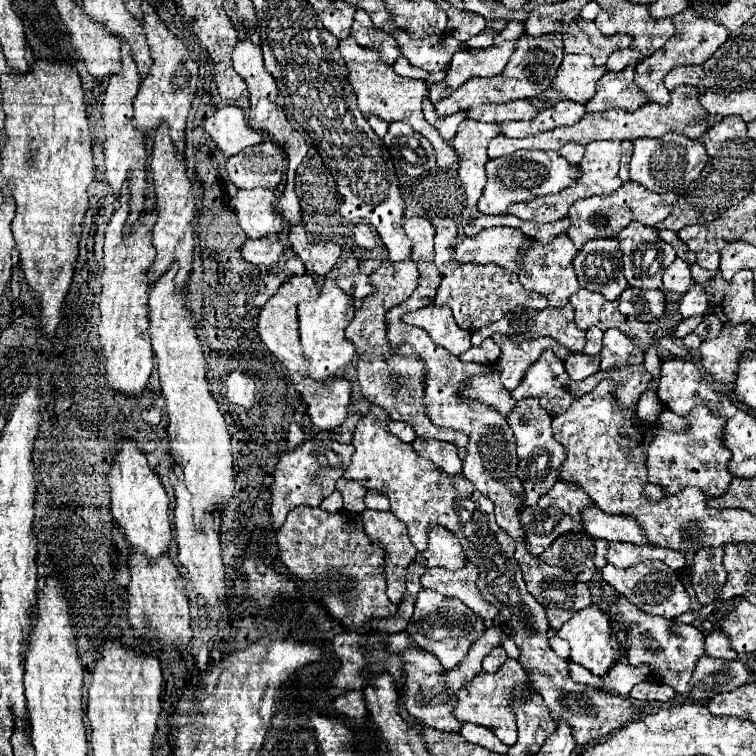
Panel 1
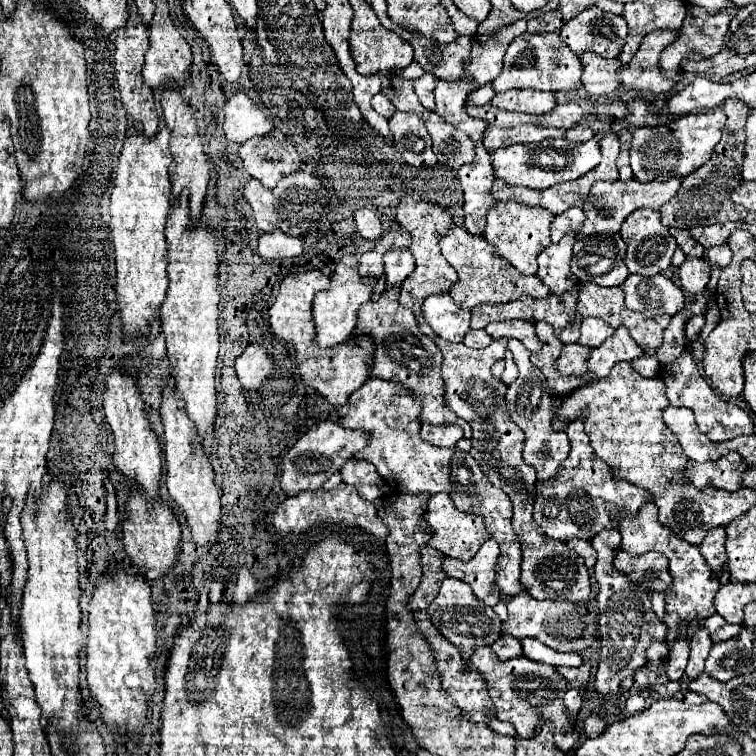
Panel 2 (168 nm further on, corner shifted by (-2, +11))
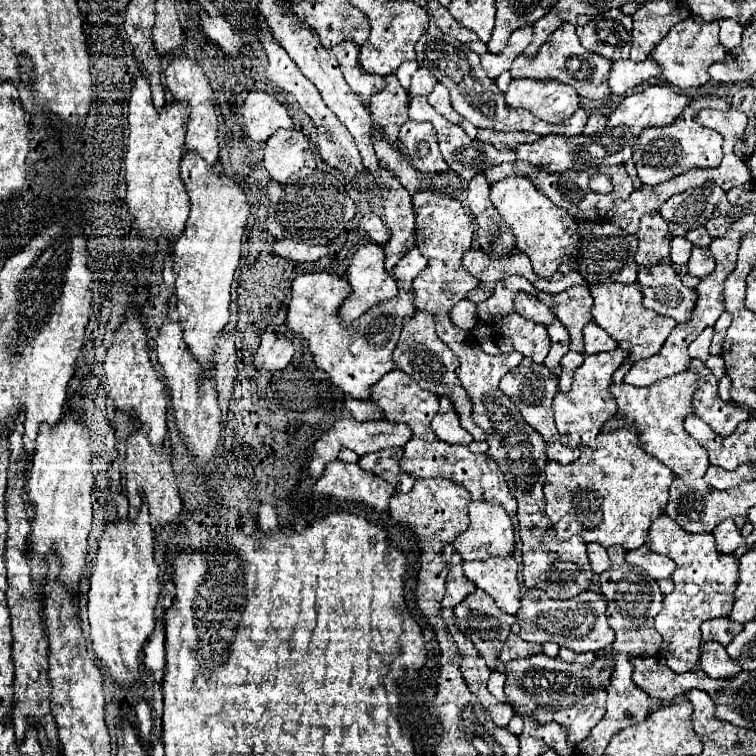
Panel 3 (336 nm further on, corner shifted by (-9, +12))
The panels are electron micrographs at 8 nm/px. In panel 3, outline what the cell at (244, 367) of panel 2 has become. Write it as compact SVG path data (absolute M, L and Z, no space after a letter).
M264 332L262 334L262 344L256 352L254 366L258 370L268 370L268 372L278 372L288 366L288 362L294 356L294 346L288 340L278 338L274 332Z

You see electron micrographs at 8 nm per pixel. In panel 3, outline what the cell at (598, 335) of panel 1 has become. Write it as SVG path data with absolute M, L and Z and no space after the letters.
M590 322L584 328L584 354L598 354L604 350L616 350L616 348L618 348L618 342L602 328L598 328L594 322Z

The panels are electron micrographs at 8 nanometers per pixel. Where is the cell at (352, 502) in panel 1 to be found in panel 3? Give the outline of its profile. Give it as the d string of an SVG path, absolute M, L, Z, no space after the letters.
M388 448L388 450L380 450L368 456L360 458L360 466L364 470L374 472L380 478L386 478L388 482L392 482L394 486L400 482L404 470L400 468L400 458L404 456L402 448Z

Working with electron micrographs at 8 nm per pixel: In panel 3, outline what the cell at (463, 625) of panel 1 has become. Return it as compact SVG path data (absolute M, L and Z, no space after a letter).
M476 590L470 600L458 604L454 608L454 614L458 628L466 632L478 652L482 652L482 656L486 658L488 668L494 670L498 666L502 644L506 642L512 624L518 618L504 614L500 608L496 608L494 600L482 590Z

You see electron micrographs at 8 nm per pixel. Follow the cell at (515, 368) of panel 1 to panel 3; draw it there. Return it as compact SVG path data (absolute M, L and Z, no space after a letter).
M516 312L506 314L492 326L492 338L501 353L509 354L516 350L522 352L522 356L532 358L536 364L542 364L550 350L550 336L546 326L526 320Z

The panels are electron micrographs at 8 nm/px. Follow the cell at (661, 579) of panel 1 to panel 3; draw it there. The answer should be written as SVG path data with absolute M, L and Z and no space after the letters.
M648 544L640 546L638 550L626 552L626 560L628 560L628 564L634 564L634 566L640 566L642 570L646 570L652 578L668 578L676 568L668 556L660 556L660 554L652 552L648 548Z

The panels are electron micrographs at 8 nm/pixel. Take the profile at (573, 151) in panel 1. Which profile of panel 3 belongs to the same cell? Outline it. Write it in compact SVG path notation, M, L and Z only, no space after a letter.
M594 112L594 114L590 114L590 118L588 118L588 124L586 124L586 128L584 128L584 134L596 134L596 132L602 130L604 126L606 126L606 116Z

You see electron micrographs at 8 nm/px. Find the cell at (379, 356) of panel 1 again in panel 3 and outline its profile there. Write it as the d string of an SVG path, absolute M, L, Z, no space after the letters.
M418 310L414 314L414 318L406 318L404 320L404 328L402 328L402 334L400 334L400 342L394 350L394 362L396 362L396 368L404 370L410 378L414 378L420 388L428 390L428 392L434 392L438 396L442 394L448 394L452 404L456 406L456 412L460 416L460 422L462 426L474 436L474 440L486 440L486 434L480 426L474 424L472 420L472 402L470 402L470 396L466 394L466 390L462 388L458 376L456 376L456 368L458 368L458 358L454 356L454 352L438 338L436 330L434 330L434 318L422 310Z

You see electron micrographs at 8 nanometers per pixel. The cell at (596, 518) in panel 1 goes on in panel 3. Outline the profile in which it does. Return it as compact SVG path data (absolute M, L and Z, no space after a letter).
M662 514L662 516L658 516L658 520L654 520L654 524L650 528L650 540L652 540L652 546L650 546L652 552L664 554L676 562L676 570L672 574L674 590L672 590L672 594L666 594L662 600L662 610L656 616L656 630L662 634L660 656L666 658L668 666L676 674L684 674L684 672L690 672L696 666L696 662L700 660L700 642L702 642L700 640L700 624L704 620L710 620L710 618L728 616L732 610L734 588L738 584L738 558L734 558L732 554L718 552L712 534L688 534L688 532L684 532L668 514Z

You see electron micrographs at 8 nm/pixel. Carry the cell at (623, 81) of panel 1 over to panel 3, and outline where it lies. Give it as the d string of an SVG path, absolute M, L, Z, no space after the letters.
M688 16L686 20L670 28L666 38L662 38L662 42L652 52L652 58L658 60L658 64L662 66L664 78L668 80L668 84L680 90L686 90L686 88L698 88L710 82L708 68L716 62L724 62L728 54L720 44L718 32L720 32L718 22L706 22L706 20L700 20L698 16L696 20Z

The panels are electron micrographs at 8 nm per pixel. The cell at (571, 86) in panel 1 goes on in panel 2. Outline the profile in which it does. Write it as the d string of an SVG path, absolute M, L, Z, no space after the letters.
M585 51L581 55L583 67L583 87L591 95L609 95L619 87L615 71L621 67L617 59L605 59L593 51Z

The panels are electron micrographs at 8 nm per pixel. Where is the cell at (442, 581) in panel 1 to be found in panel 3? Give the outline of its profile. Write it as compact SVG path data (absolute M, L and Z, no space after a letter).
M490 558L484 562L464 562L464 574L486 594L490 594L496 606L506 614L516 614L520 610L520 582L518 582L518 562L514 558Z

